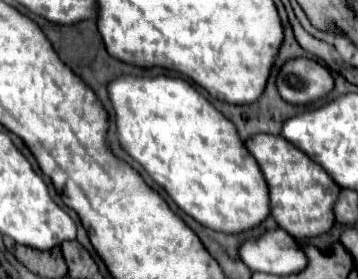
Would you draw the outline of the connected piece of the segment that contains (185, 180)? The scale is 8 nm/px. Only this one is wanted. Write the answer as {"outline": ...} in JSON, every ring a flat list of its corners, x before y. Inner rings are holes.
{"outline":[[124,75,108,85,108,93,116,111,122,147,150,173,150,177,174,199,174,203,200,225,212,231,238,235,258,227,270,215,270,195,264,175,236,133,236,125,216,111,214,105,206,101,186,79,166,75,134,79,132,75]]}

